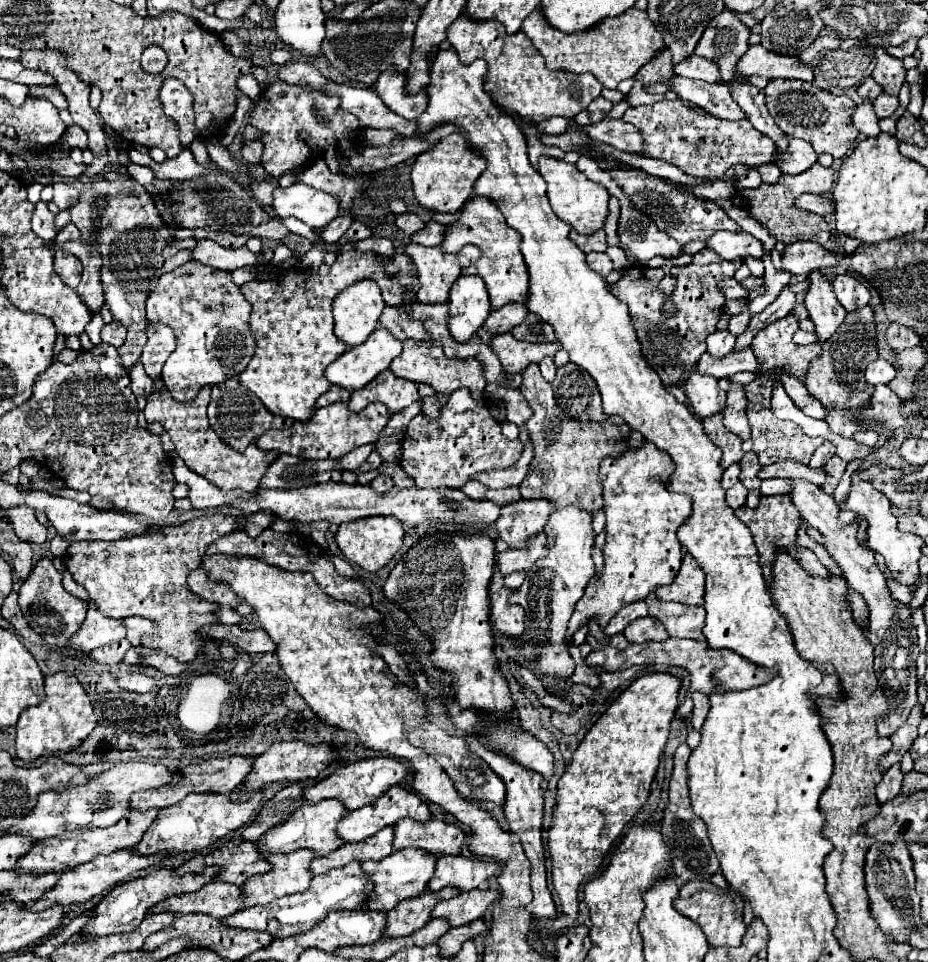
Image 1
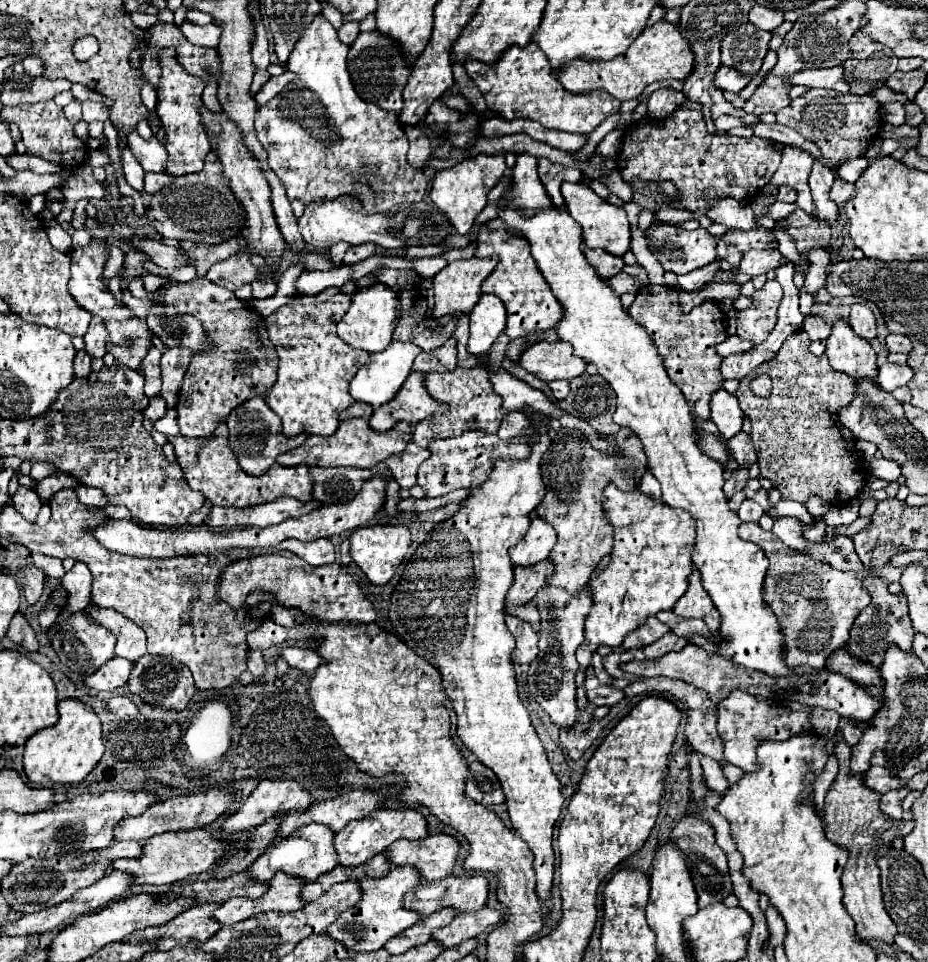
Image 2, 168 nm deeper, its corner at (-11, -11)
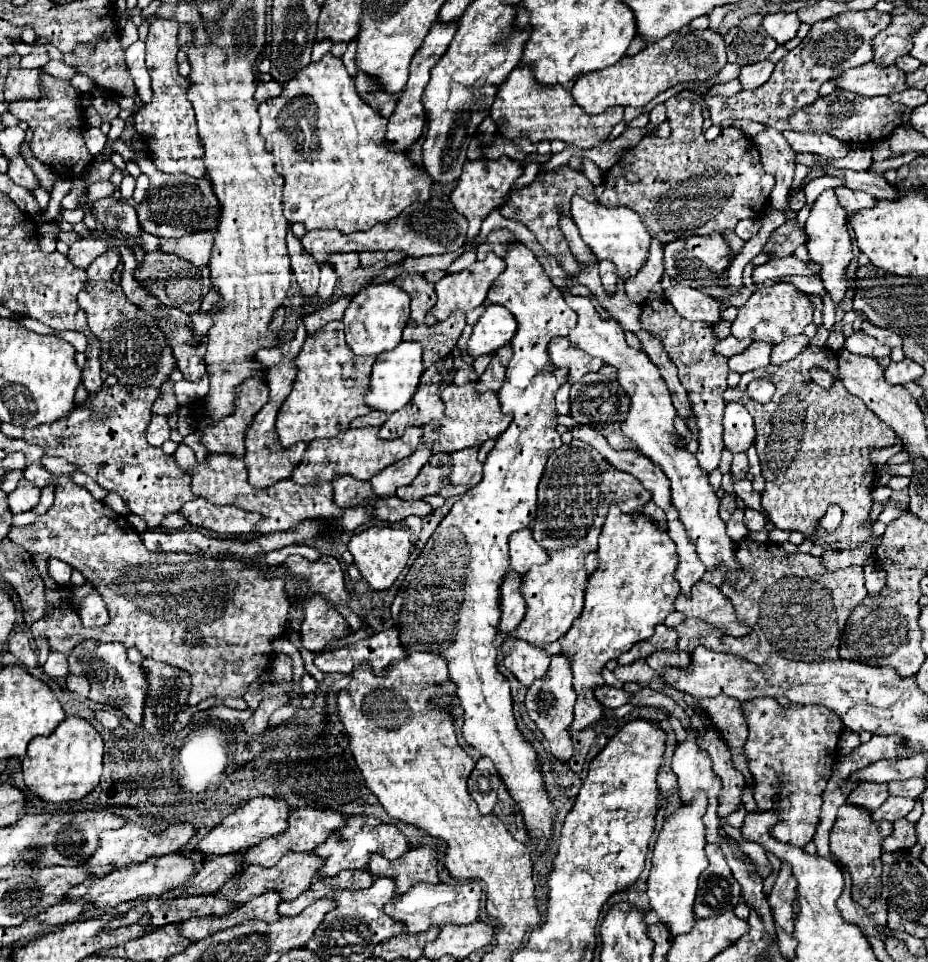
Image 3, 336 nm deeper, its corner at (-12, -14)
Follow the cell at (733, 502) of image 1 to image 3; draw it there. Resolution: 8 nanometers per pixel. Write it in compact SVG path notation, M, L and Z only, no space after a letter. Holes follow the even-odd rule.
M746 509L746 517L744 517L744 525L750 529L750 531L762 531L764 525L766 525L766 519L760 511L756 509Z

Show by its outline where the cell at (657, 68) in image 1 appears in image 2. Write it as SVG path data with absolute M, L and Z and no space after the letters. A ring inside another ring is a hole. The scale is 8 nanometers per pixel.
M665 88L665 90L655 90L649 100L647 100L647 110L649 110L649 116L651 118L657 118L657 120L663 120L665 116L673 114L677 104L681 104L685 100L685 96L681 92L675 92L671 88Z

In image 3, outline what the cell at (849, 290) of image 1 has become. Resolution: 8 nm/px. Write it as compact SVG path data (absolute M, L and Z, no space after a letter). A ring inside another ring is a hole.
M856 331L850 337L846 337L846 349L854 355L868 355L868 357L874 357L874 359L890 355L890 349L880 345L874 337L866 335L864 331Z

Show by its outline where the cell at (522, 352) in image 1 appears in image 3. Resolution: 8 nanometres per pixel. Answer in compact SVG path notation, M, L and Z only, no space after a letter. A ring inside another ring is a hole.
M554 337L550 341L548 353L550 353L550 363L554 367L566 367L568 369L568 379L570 381L582 379L586 373L598 371L604 365L602 359L594 359L594 357L574 349L570 345L568 337Z

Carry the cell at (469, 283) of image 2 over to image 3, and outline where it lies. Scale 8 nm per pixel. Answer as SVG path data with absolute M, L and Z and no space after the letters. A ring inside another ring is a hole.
M488 253L484 261L476 261L464 271L448 273L436 283L438 301L430 309L438 321L444 321L450 313L468 313L486 301L490 285L504 271L504 261L494 253Z

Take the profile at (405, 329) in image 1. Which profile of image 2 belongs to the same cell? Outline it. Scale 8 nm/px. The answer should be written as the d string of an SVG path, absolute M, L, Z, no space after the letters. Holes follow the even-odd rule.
M449 338L443 346L431 352L421 352L413 364L413 370L419 372L447 372L457 368L457 342Z

